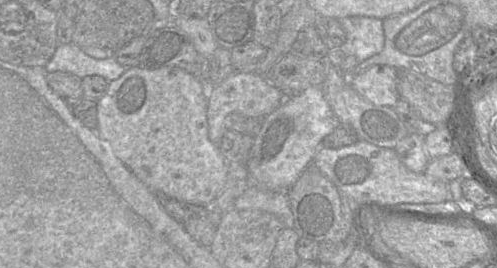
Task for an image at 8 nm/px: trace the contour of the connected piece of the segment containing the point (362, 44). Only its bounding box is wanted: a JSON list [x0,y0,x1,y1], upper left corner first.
[338,16,384,63]

